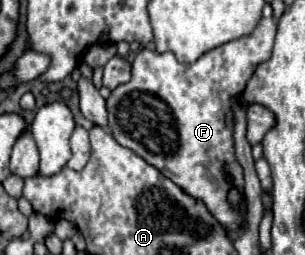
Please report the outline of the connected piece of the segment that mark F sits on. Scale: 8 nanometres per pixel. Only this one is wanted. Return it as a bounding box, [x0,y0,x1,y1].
[106,17,274,231]

